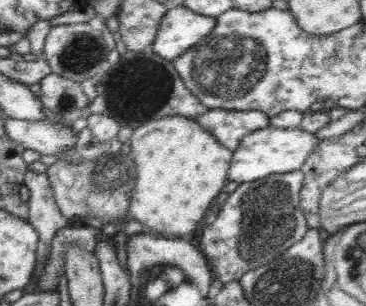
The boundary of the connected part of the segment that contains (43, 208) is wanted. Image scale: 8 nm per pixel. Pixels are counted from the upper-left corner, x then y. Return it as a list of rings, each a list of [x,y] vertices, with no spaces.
[[[27,168],[24,185],[30,190],[27,221],[35,227],[41,242],[50,248],[56,231],[70,225],[70,220],[57,206],[47,173],[35,173]]]

